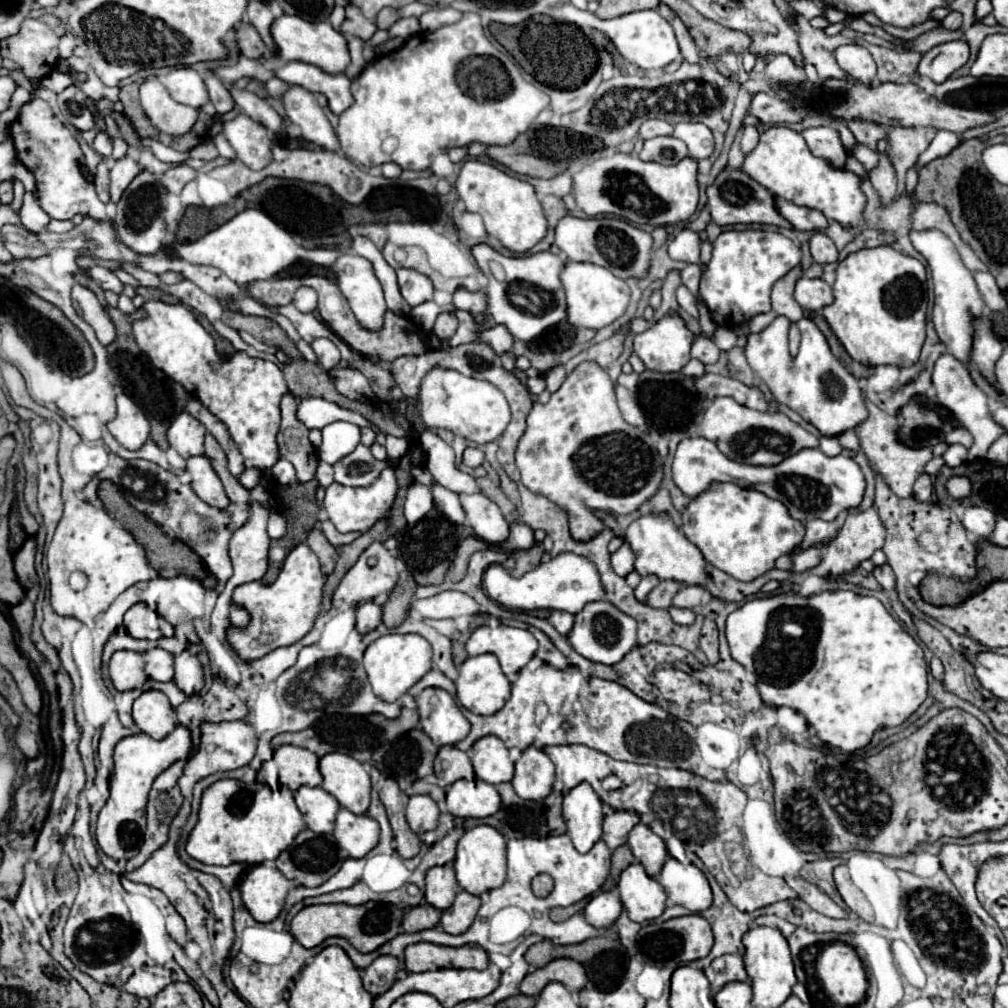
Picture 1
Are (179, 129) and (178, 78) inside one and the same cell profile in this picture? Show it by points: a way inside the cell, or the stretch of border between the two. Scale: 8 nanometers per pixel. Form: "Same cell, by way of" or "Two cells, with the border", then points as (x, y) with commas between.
Two cells, with the border (159, 77), (160, 82), (165, 84), (169, 95), (175, 101), (183, 105), (190, 105), (198, 110)

